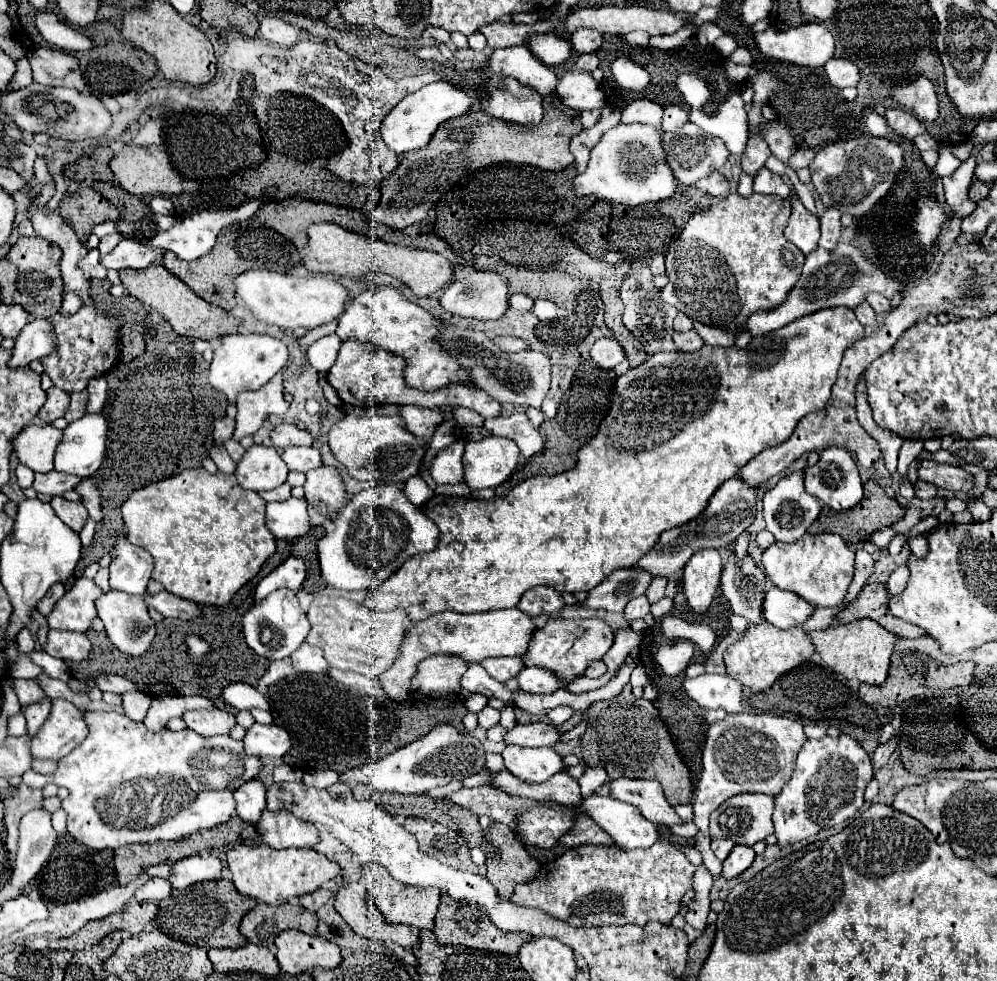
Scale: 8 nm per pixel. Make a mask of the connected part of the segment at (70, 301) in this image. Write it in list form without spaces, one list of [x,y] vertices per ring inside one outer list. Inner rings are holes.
[[[64,294],[64,302],[62,302],[60,312],[74,314],[78,310],[78,306],[82,306],[82,298],[78,298],[78,294]]]

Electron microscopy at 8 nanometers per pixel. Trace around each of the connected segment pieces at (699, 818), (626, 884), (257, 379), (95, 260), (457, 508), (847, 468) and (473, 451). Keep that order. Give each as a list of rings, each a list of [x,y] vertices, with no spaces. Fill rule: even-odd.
[[[730,714],[722,722],[716,722],[708,730],[708,738],[702,754],[702,774],[694,792],[694,824],[698,828],[694,836],[694,846],[704,858],[704,866],[710,870],[712,878],[720,878],[722,862],[710,850],[710,834],[708,834],[708,816],[722,802],[740,792],[760,792],[776,796],[782,786],[790,780],[796,754],[806,742],[804,728],[798,720],[790,720],[786,716],[772,714]]]
[[[656,842],[646,850],[622,850],[618,846],[578,846],[570,848],[556,862],[546,864],[532,882],[518,884],[512,902],[540,908],[570,926],[638,924],[650,920],[670,924],[680,912],[682,896],[692,888],[696,866],[680,850],[666,842]]]
[[[230,334],[220,338],[214,360],[210,364],[210,384],[224,392],[230,400],[244,390],[258,390],[274,378],[274,374],[284,366],[288,358],[288,348],[282,340],[266,334]]]
[[[96,248],[88,250],[78,266],[88,278],[106,278],[106,268],[100,264],[100,252]]]
[[[840,306],[840,308],[818,310],[810,316],[790,322],[788,326],[784,326],[780,330],[774,330],[774,332],[762,334],[762,336],[754,336],[746,348],[702,346],[702,350],[696,350],[694,354],[684,354],[684,352],[656,352],[656,354],[652,354],[646,362],[642,362],[636,368],[630,368],[626,374],[616,378],[616,388],[614,388],[614,396],[612,396],[608,414],[602,418],[602,424],[598,424],[598,430],[590,438],[590,442],[578,450],[574,468],[570,468],[562,474],[556,474],[556,476],[532,476],[532,478],[524,480],[522,484],[514,486],[506,496],[494,496],[492,500],[462,498],[462,496],[438,496],[438,494],[432,496],[422,506],[422,512],[432,522],[436,522],[440,528],[438,548],[434,552],[416,554],[416,556],[408,558],[398,568],[398,572],[394,572],[390,578],[386,578],[386,582],[382,582],[380,586],[376,586],[374,590],[368,592],[368,598],[364,604],[370,610],[402,608],[402,610],[406,610],[406,614],[412,622],[418,622],[418,620],[426,620],[428,616],[446,612],[446,610],[472,614],[472,612],[488,612],[488,610],[498,610],[498,608],[514,608],[518,604],[518,600],[522,598],[522,594],[534,586],[550,586],[558,592],[580,592],[580,590],[590,592],[604,578],[608,578],[610,572],[638,564],[642,554],[646,554],[648,550],[652,550],[656,546],[662,532],[666,532],[674,526],[684,526],[686,522],[700,516],[704,512],[704,508],[708,506],[708,500],[712,498],[712,494],[718,490],[718,486],[722,482],[726,482],[728,478],[736,476],[738,470],[742,466],[746,466],[748,460],[752,460],[762,450],[766,450],[770,446],[778,446],[784,440],[788,440],[802,416],[820,410],[828,402],[830,388],[836,380],[836,372],[838,372],[844,350],[864,336],[866,336],[866,330],[856,320],[854,310]]]
[[[836,446],[826,448],[820,454],[818,464],[804,470],[804,488],[808,494],[816,496],[822,504],[826,504],[828,508],[832,508],[836,512],[854,508],[864,496],[862,494],[862,480],[860,480],[856,462],[852,460],[852,456],[844,448],[836,448]]]
[[[486,436],[466,442],[464,482],[472,490],[500,486],[518,464],[518,446],[508,438]]]

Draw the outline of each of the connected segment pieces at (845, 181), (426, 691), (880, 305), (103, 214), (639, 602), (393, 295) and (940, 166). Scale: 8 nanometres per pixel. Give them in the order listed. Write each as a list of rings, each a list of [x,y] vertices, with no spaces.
[[[866,134],[852,140],[832,142],[820,148],[814,162],[810,164],[810,170],[814,188],[818,190],[820,200],[826,206],[834,206],[840,212],[852,216],[864,216],[874,208],[874,204],[880,198],[888,194],[902,166],[904,166],[904,152],[898,146],[898,142]]]
[[[436,654],[418,664],[418,672],[412,678],[412,690],[424,696],[446,696],[460,692],[460,678],[466,672],[468,662],[452,654]]]
[[[868,294],[866,300],[870,302],[870,306],[874,308],[876,314],[886,314],[890,310],[890,302],[882,294]]]
[[[80,184],[74,194],[62,200],[62,218],[74,228],[78,240],[86,244],[96,224],[118,220],[118,210],[88,184]]]
[[[638,596],[638,598],[632,598],[632,600],[626,604],[624,618],[626,618],[628,622],[632,622],[632,620],[638,620],[638,618],[646,618],[648,612],[650,612],[650,604],[648,604],[646,596]]]
[[[378,286],[368,292],[360,292],[350,304],[346,306],[344,314],[338,318],[336,334],[340,340],[360,340],[360,342],[372,342],[376,346],[382,346],[384,350],[390,350],[404,358],[404,380],[408,386],[434,392],[438,388],[448,386],[450,382],[472,386],[470,380],[470,368],[462,366],[450,350],[446,350],[440,344],[440,320],[434,316],[444,318],[444,310],[424,310],[414,302],[408,302],[400,292],[396,292],[390,286]]]
[[[940,146],[938,148],[938,162],[936,162],[936,174],[942,178],[942,176],[948,176],[952,174],[958,166],[960,166],[960,160],[952,154],[952,148],[950,146]]]

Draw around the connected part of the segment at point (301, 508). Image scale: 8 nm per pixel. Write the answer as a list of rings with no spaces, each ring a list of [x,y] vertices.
[[[288,498],[266,506],[266,526],[276,538],[296,538],[310,532],[306,498]]]

